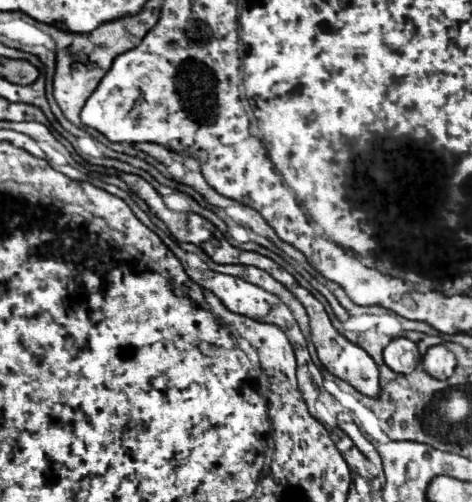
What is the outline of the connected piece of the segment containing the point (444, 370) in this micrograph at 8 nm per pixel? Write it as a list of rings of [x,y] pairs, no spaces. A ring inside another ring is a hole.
[[[434,345],[422,357],[422,365],[434,379],[448,379],[454,373],[456,359],[444,345]]]

